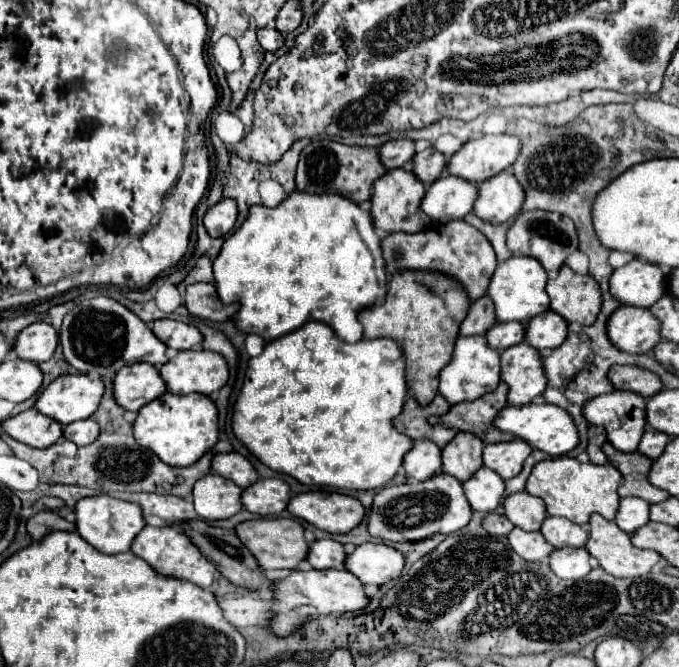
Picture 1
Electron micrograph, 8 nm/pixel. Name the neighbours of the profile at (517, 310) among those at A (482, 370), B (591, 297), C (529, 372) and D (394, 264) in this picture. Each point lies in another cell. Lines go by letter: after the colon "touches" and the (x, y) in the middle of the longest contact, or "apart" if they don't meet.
A: apart
B: touches (547, 292)
C: apart
D: touches (490, 278)

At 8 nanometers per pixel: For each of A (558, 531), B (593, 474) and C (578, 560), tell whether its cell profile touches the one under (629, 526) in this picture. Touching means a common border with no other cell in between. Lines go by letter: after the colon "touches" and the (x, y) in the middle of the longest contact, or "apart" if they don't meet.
A: apart
B: touches (617, 510)
C: apart

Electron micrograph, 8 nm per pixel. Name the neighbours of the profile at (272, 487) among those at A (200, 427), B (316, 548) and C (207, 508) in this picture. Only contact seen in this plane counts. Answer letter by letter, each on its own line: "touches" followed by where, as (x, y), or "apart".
A: apart
B: apart
C: touches (240, 499)

